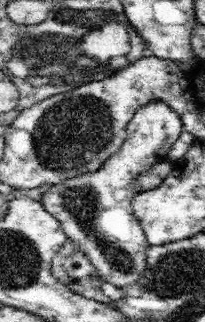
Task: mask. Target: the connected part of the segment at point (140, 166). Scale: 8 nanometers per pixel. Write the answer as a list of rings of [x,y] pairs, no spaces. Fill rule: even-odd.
[[[163,101],[148,103],[140,107],[126,127],[126,139],[117,153],[109,156],[99,170],[83,175],[74,175],[69,179],[49,186],[42,195],[44,208],[60,223],[61,229],[71,241],[79,244],[84,254],[91,260],[99,275],[115,287],[130,286],[146,270],[146,251],[150,243],[140,221],[135,217],[132,201],[139,192],[136,177],[157,162],[167,160],[169,150],[185,129],[180,114]]]

